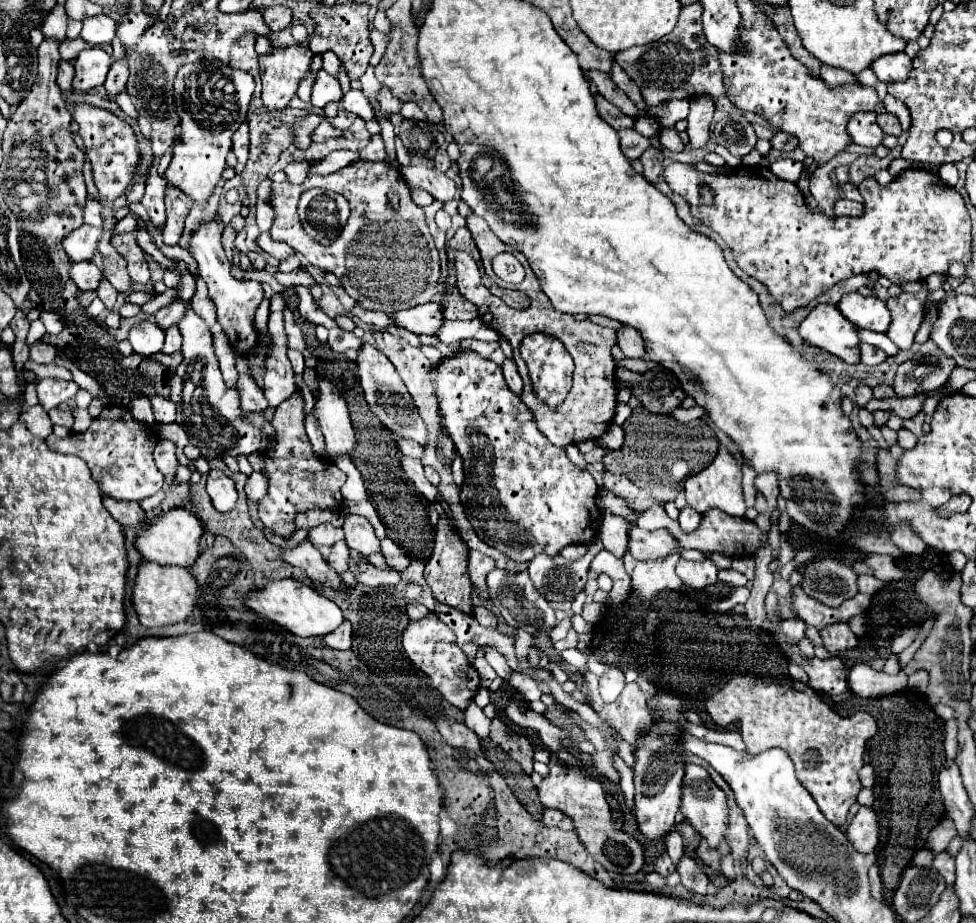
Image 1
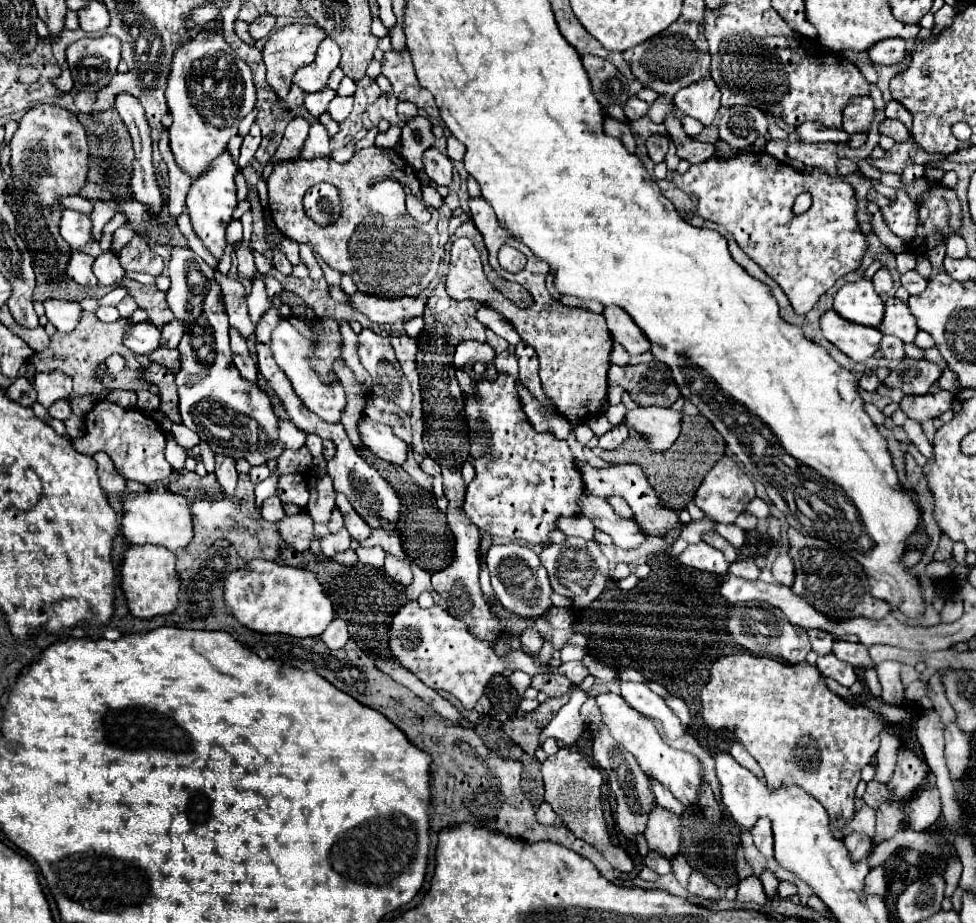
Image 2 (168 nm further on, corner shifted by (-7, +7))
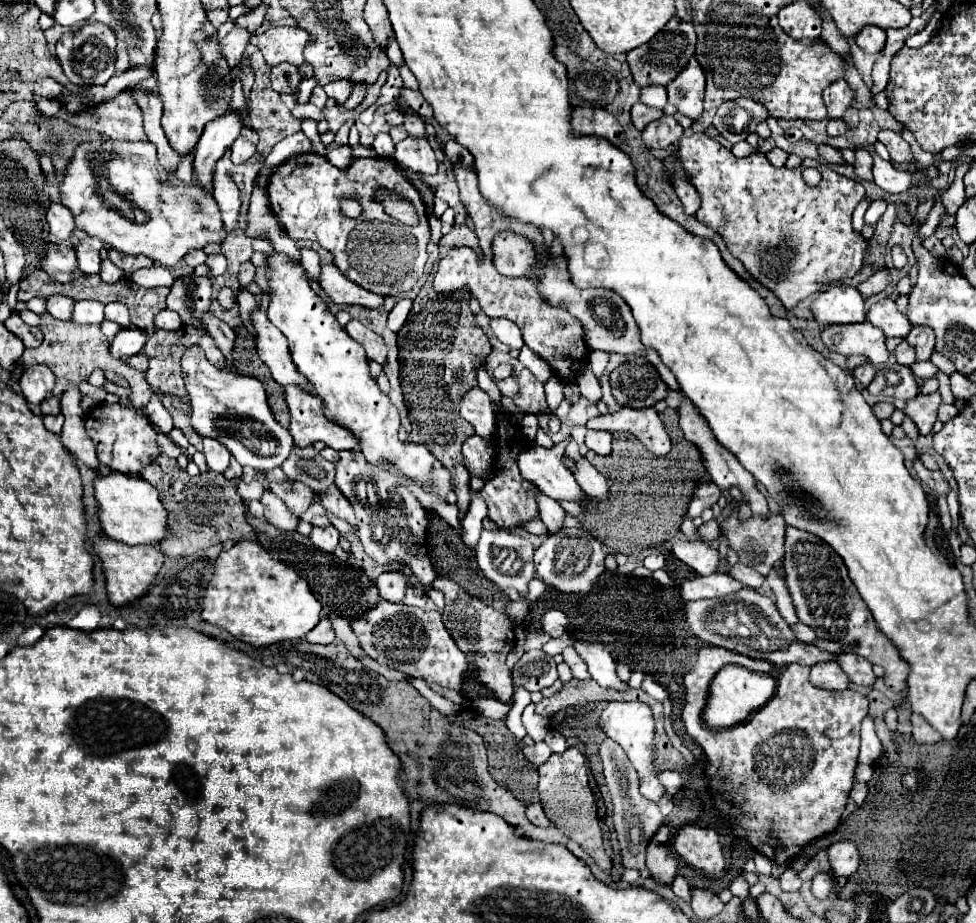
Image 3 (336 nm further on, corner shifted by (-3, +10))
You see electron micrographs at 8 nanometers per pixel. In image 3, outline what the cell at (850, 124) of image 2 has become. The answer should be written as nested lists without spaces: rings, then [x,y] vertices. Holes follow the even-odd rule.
[[[838,80],[834,84],[830,84],[830,88],[826,88],[824,96],[824,104],[828,108],[830,118],[842,118],[844,112],[848,108],[852,108],[854,100],[856,100],[856,92],[848,86],[846,80]]]

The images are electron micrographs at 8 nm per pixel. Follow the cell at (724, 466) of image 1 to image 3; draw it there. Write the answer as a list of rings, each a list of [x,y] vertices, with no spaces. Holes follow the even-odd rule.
[[[702,482],[698,488],[696,488],[696,494],[694,494],[694,500],[690,502],[690,508],[688,508],[688,516],[694,518],[694,516],[700,516],[704,508],[710,508],[712,504],[718,502],[722,490],[714,484],[714,482]]]

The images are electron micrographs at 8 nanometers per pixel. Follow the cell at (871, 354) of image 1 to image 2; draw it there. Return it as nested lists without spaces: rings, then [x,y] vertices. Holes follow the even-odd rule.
[[[884,337],[880,343],[880,349],[884,353],[884,359],[904,359],[904,343],[894,337]]]

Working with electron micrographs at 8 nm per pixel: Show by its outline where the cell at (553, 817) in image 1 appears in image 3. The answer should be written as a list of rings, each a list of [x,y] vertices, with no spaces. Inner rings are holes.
[[[530,804],[530,806],[526,808],[526,816],[528,816],[536,826],[548,826],[548,824],[550,824],[550,820],[546,818],[546,814],[544,814],[544,810],[542,810],[540,804]]]

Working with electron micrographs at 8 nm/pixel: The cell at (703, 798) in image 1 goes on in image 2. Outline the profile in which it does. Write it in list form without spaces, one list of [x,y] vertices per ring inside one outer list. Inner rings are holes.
[[[616,693],[598,695],[596,703],[602,711],[602,723],[608,727],[610,735],[626,751],[630,751],[634,755],[634,759],[638,761],[638,765],[646,773],[646,777],[664,785],[680,803],[684,803],[684,805],[696,803],[698,785],[700,785],[700,779],[702,779],[700,761],[690,753],[682,753],[682,751],[676,751],[670,745],[666,745],[662,741],[656,725],[654,725],[654,719],[650,719],[650,717],[638,713],[636,709],[632,709],[620,695],[616,695]]]

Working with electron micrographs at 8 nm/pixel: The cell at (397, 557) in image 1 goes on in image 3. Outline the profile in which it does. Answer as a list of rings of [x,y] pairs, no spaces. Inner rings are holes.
[[[390,570],[390,572],[382,572],[378,578],[376,578],[376,584],[378,584],[378,592],[384,600],[388,602],[400,602],[406,594],[406,588],[408,588],[408,582],[404,578],[402,572],[396,572],[396,570]]]

